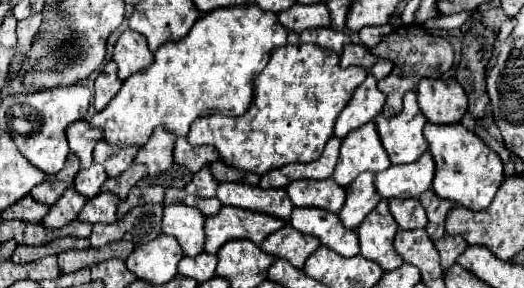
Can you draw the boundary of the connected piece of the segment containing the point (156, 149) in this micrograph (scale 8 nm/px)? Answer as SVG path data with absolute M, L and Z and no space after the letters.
M155 128L151 134L151 140L139 148L135 162L147 164L149 166L149 176L157 176L159 172L167 170L173 164L173 146L175 146L175 136L171 132L163 132L163 128Z

